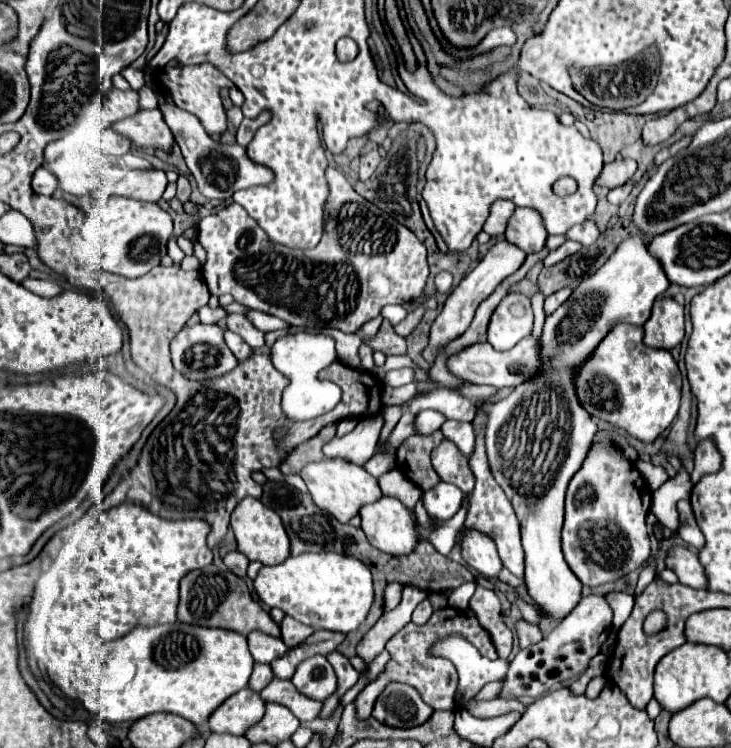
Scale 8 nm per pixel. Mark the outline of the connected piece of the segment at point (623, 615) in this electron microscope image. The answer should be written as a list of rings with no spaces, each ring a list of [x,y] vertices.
[[[610,592],[610,594],[606,594],[606,600],[614,612],[614,628],[618,630],[634,608],[634,596],[626,594],[626,592]]]

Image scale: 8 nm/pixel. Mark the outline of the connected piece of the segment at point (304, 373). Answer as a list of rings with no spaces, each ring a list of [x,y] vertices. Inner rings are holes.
[[[310,332],[286,334],[272,344],[270,360],[272,366],[288,380],[306,380],[306,378],[316,378],[320,370],[324,370],[336,360],[336,348],[334,348],[334,340],[324,334],[310,334]]]

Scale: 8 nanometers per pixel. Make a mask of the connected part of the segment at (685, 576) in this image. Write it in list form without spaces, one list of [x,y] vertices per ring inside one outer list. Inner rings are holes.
[[[674,546],[666,556],[666,566],[676,572],[676,576],[680,578],[680,584],[690,586],[694,590],[706,590],[708,588],[704,568],[698,562],[696,552],[682,548],[682,546]]]

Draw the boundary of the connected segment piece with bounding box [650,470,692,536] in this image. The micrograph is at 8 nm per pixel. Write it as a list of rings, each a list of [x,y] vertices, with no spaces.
[[[682,470],[680,474],[676,474],[676,478],[664,482],[658,490],[652,492],[650,512],[658,518],[658,522],[662,526],[670,528],[674,536],[678,536],[678,530],[680,530],[680,516],[676,510],[676,502],[680,498],[690,496],[690,490],[692,490],[690,478],[688,478],[686,470]]]

